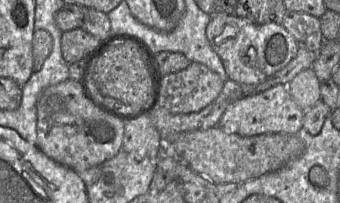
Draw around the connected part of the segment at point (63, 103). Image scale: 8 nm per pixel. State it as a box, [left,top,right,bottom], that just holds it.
[36,79,124,172]

